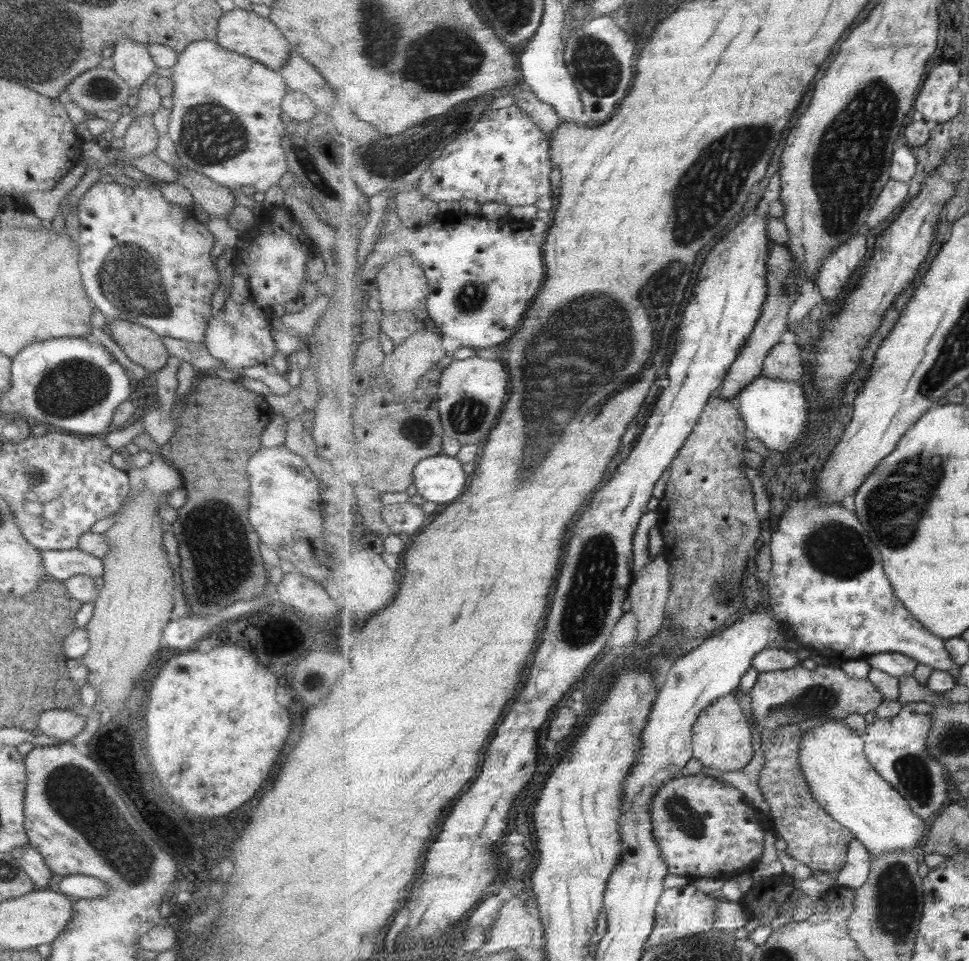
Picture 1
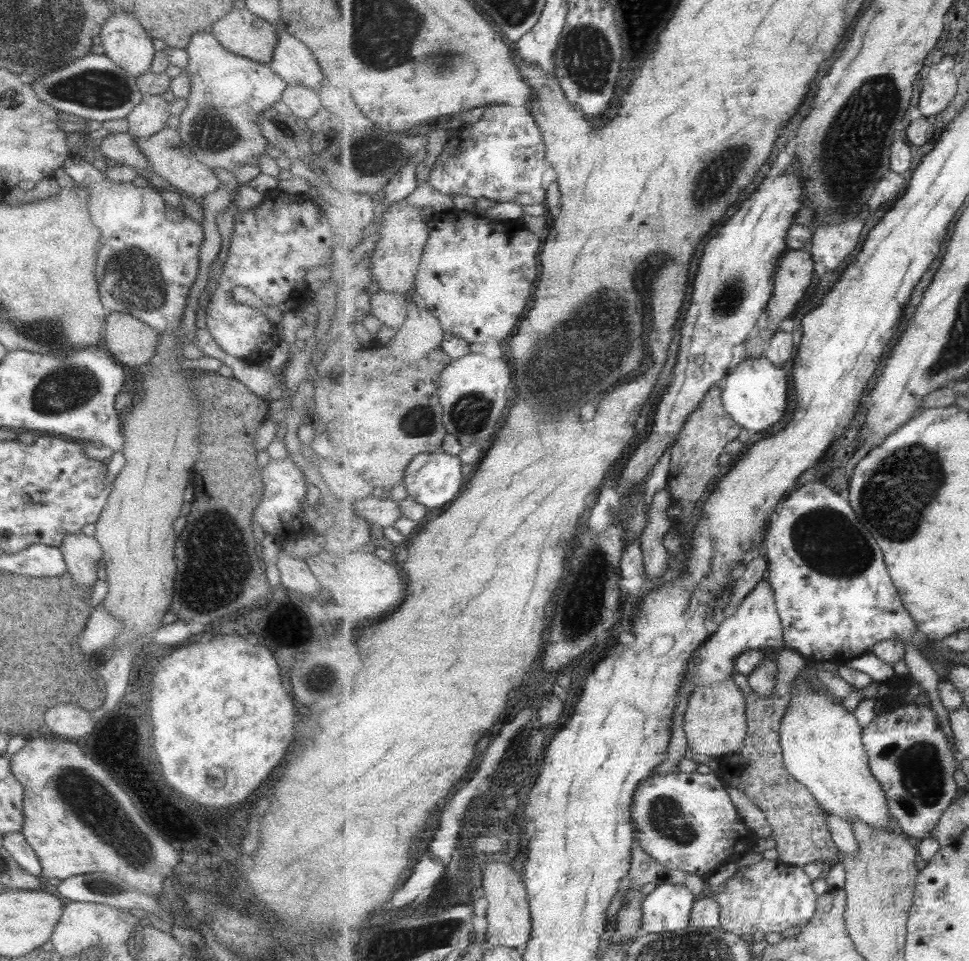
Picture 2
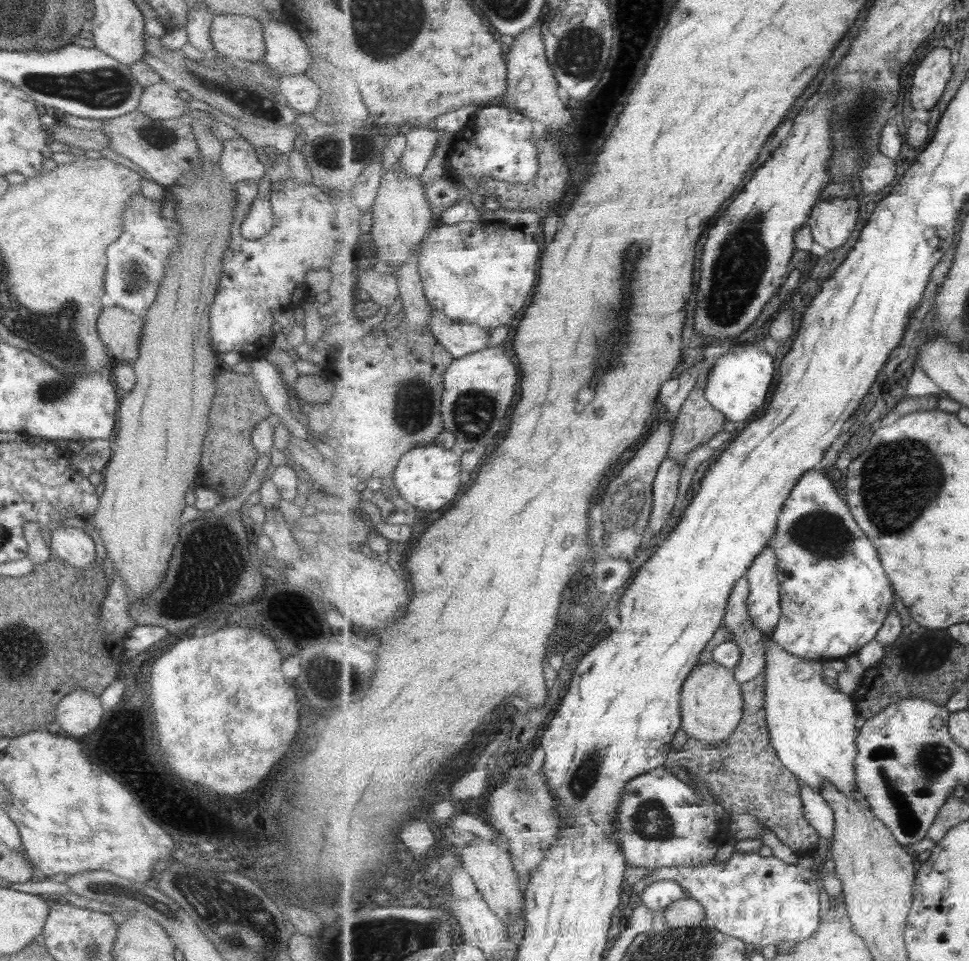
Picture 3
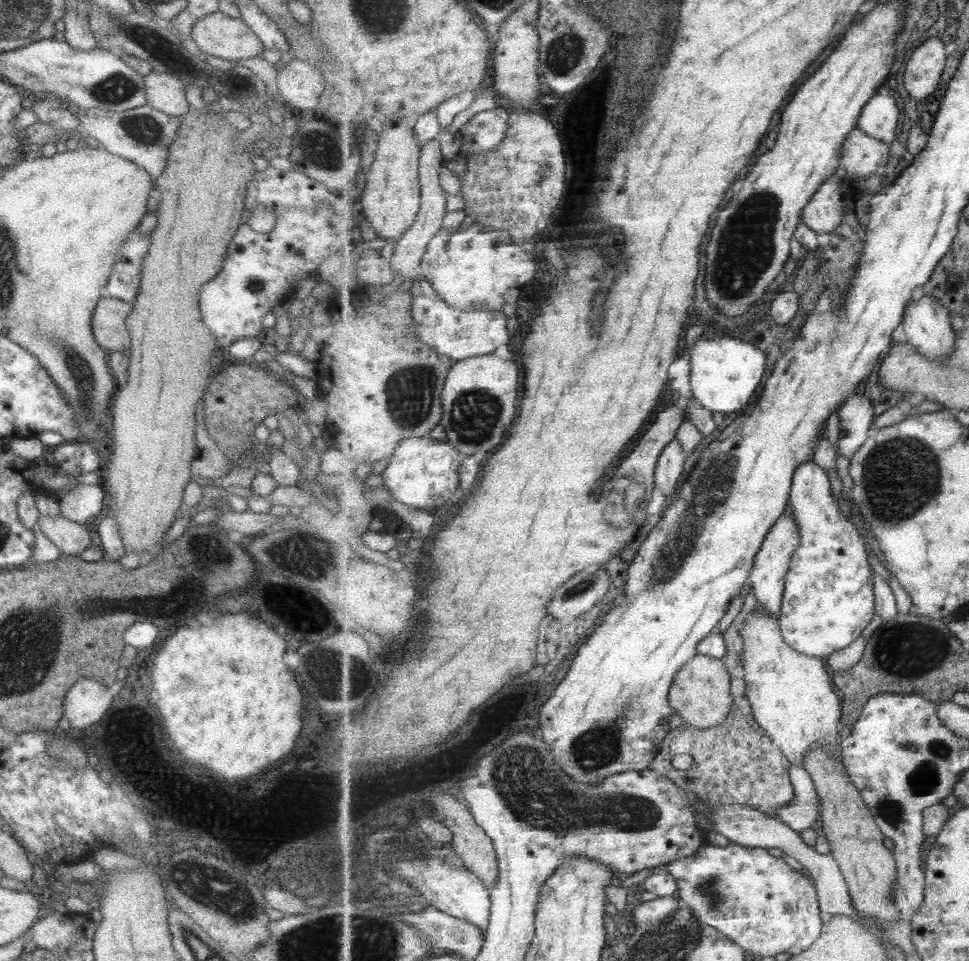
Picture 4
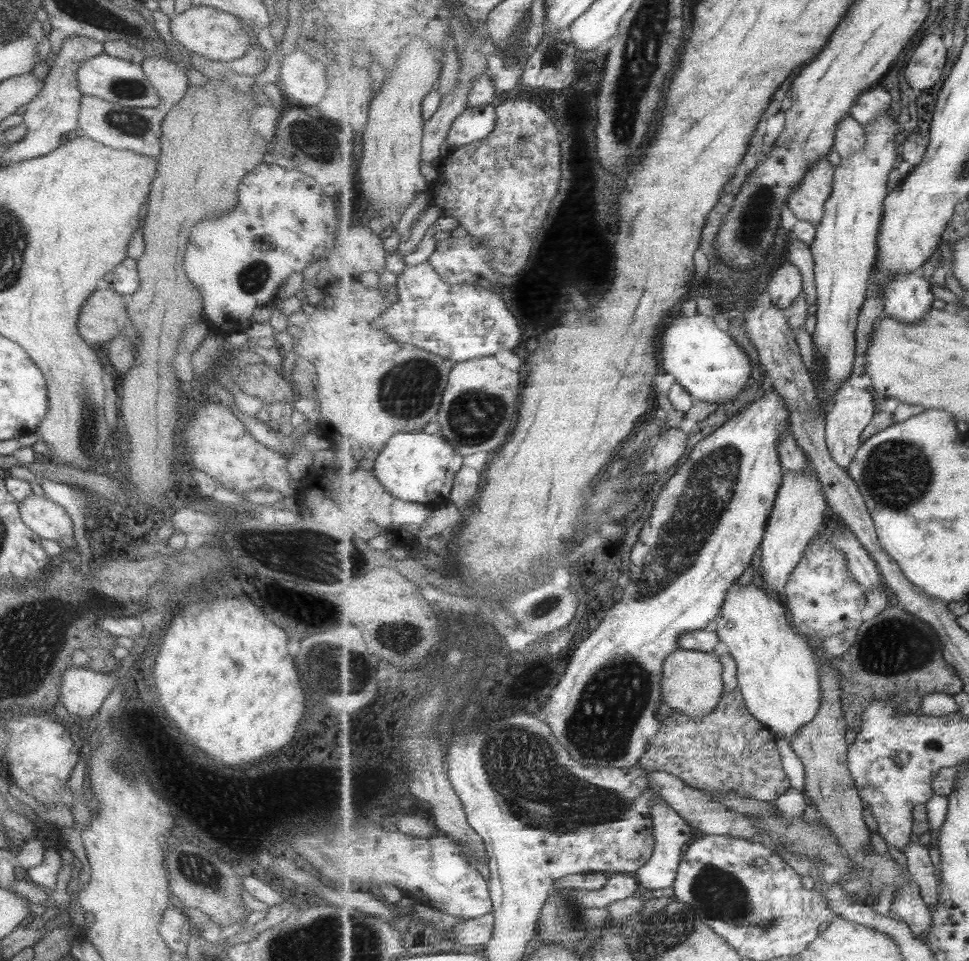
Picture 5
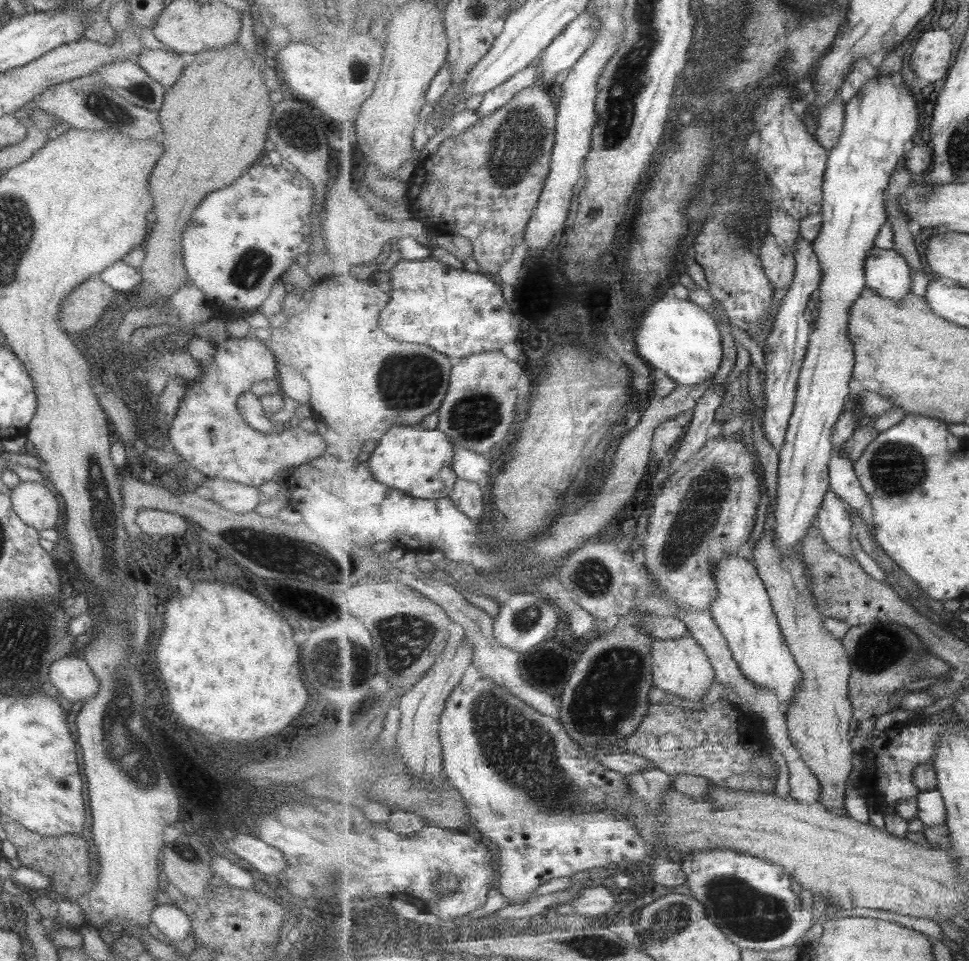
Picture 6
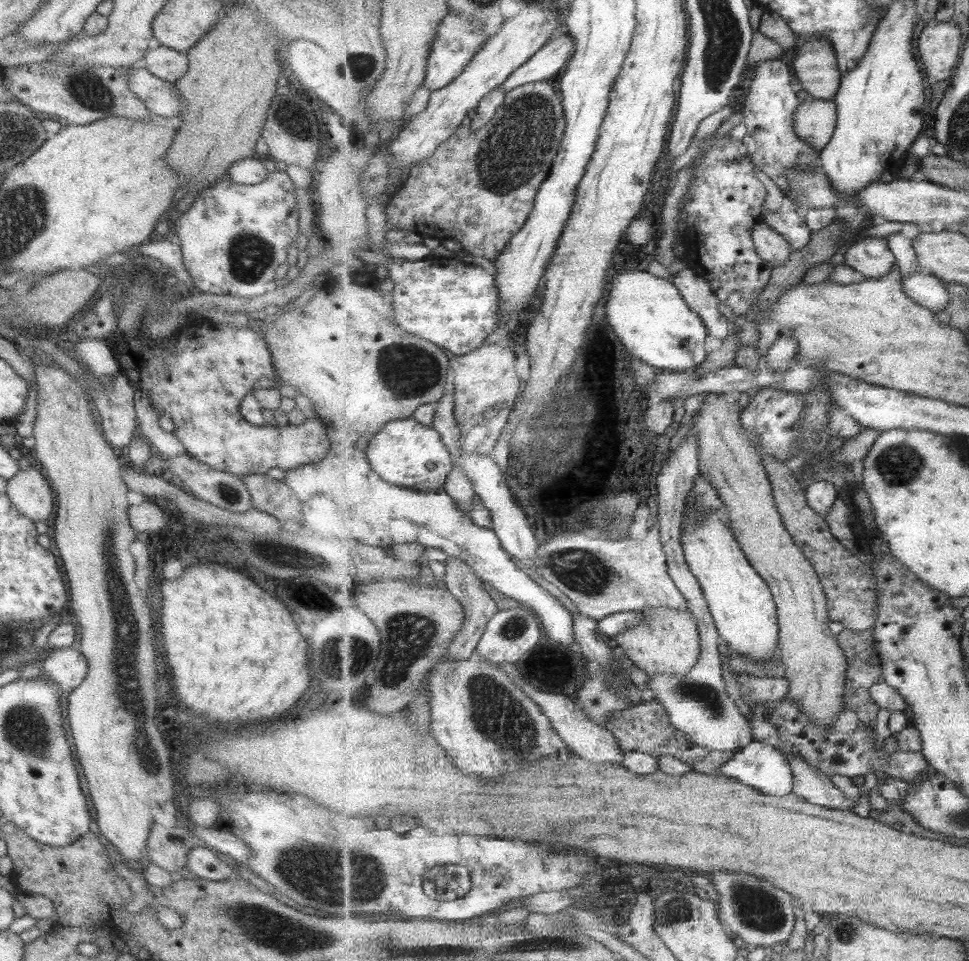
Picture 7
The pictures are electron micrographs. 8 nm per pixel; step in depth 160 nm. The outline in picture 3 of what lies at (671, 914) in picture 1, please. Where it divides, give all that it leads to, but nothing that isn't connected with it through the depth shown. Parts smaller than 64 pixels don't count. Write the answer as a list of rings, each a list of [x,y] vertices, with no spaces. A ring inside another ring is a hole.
[[[658,880],[648,884],[635,902],[649,906],[656,915],[664,915],[669,905],[683,900],[686,896],[688,894],[679,882]]]

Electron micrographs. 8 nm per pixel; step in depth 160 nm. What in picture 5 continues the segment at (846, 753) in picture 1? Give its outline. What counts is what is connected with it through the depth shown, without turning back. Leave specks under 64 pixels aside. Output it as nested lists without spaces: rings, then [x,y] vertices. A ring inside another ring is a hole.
[[[735,581],[728,590],[728,597],[716,622],[720,641],[728,647],[737,664],[739,688],[753,717],[764,723],[775,734],[792,742],[793,735],[817,716],[823,704],[822,682],[813,644],[793,628],[783,600],[770,595],[767,590],[761,588],[761,584],[749,583],[744,586]]]

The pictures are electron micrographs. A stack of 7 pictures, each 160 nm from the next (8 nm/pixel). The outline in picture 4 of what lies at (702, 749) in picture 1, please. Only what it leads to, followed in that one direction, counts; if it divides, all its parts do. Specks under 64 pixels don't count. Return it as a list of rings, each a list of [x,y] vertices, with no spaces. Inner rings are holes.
[[[697,653],[697,656],[685,663],[676,677],[673,677],[669,702],[685,723],[702,729],[716,727],[731,716],[734,703],[733,677],[734,673],[727,671],[723,659]]]

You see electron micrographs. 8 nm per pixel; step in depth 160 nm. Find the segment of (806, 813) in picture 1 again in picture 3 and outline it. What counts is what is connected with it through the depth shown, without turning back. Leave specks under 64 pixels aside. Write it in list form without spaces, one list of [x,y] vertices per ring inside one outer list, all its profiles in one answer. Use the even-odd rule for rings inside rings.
[[[764,675],[742,684],[744,691],[744,717],[735,733],[720,743],[706,743],[696,738],[687,738],[681,751],[668,754],[664,767],[673,774],[680,768],[692,780],[700,780],[716,795],[716,801],[732,815],[755,815],[797,856],[809,856],[815,851],[819,830],[811,826],[803,814],[803,802],[799,794],[800,779],[781,762],[776,747],[772,745],[768,730],[768,711],[765,710]]]

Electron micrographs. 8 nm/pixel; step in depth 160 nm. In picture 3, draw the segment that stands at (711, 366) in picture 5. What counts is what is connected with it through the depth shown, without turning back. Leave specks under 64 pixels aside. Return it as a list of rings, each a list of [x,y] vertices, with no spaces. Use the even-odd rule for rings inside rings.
[[[755,343],[733,346],[714,362],[706,382],[705,398],[727,416],[727,420],[734,423],[744,420],[751,422],[751,418],[767,404],[775,371],[774,356],[762,352]]]

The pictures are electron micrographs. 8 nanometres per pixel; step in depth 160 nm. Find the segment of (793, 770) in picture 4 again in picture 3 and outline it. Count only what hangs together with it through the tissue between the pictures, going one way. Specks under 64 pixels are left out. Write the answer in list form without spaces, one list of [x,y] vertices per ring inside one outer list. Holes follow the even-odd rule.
[[[801,782],[799,784],[799,794],[803,802],[803,814],[808,819],[811,826],[819,830],[820,836],[823,836],[832,842],[832,836],[835,832],[835,811],[833,807],[825,800],[825,797],[812,786]]]

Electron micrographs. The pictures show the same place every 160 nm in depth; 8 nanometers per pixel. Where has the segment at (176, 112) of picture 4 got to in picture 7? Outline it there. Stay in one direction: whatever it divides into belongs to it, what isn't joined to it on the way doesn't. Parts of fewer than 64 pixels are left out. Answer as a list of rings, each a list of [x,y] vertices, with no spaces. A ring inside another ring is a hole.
[[[161,45],[147,49],[142,64],[156,78],[173,84],[188,71],[186,53],[180,53]]]

